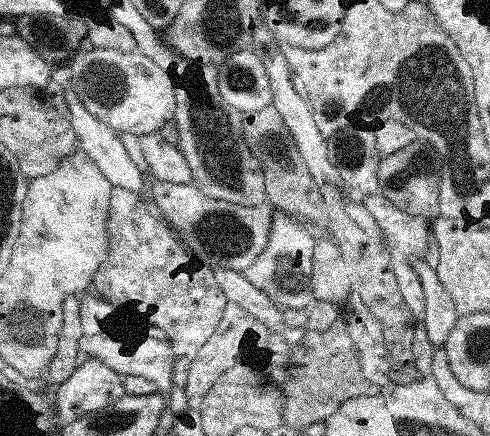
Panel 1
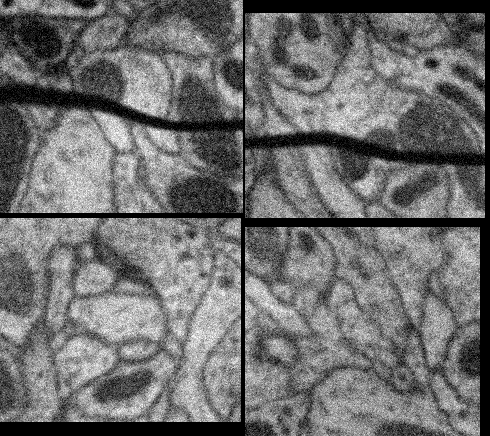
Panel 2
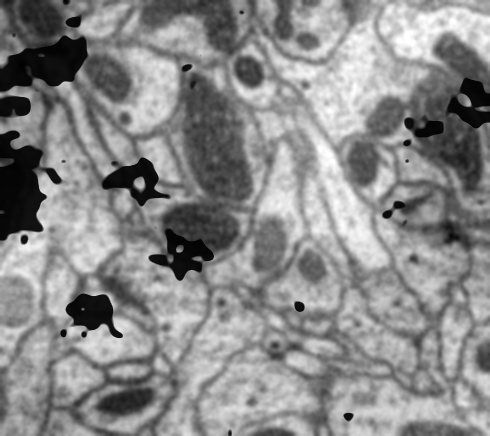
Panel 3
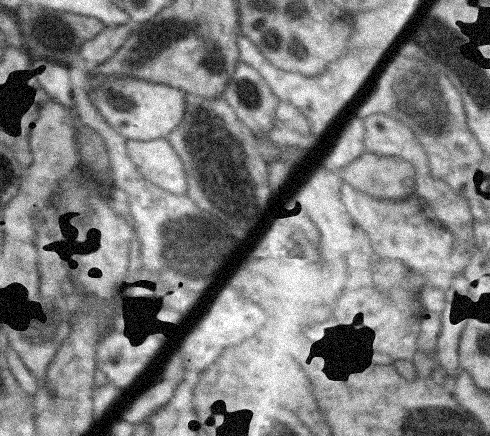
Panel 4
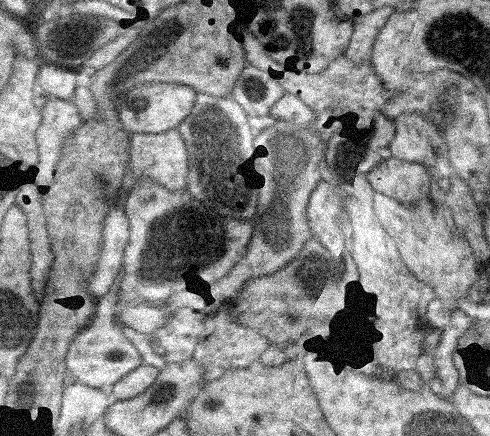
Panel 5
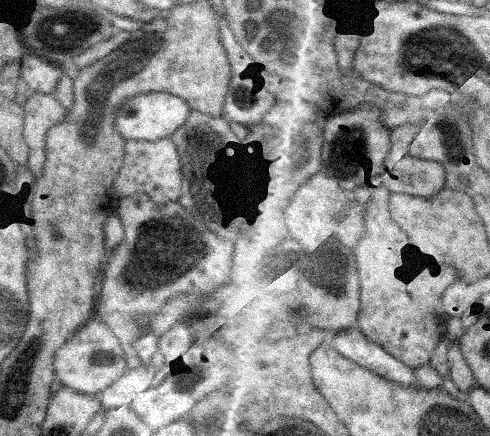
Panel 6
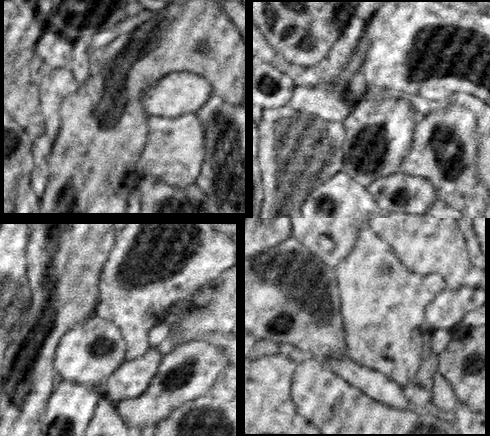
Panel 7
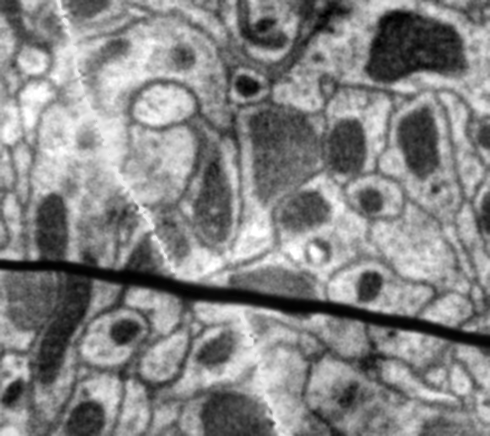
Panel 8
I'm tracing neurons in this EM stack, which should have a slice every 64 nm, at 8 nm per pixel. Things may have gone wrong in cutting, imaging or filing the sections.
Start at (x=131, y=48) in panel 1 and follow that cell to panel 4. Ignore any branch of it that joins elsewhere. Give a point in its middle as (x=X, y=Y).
(x=100, y=49)

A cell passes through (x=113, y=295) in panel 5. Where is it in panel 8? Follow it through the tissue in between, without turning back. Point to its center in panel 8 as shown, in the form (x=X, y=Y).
(x=112, y=340)

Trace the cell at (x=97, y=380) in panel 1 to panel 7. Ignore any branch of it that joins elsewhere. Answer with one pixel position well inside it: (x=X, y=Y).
(x=71, y=408)

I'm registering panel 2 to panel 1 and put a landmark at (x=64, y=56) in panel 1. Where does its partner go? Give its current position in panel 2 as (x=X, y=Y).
(x=53, y=60)

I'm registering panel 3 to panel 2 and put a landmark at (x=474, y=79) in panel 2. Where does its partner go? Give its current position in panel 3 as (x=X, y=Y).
(x=482, y=37)

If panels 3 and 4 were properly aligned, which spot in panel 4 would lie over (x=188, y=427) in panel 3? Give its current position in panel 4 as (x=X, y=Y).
(x=190, y=414)

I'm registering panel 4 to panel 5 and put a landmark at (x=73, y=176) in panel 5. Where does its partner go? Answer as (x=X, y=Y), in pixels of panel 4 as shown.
(x=67, y=173)

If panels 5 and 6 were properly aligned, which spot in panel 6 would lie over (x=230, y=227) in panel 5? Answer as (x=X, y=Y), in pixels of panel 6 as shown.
(x=216, y=234)

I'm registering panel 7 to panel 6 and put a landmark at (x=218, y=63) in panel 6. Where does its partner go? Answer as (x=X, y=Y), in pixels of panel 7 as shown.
(x=235, y=41)

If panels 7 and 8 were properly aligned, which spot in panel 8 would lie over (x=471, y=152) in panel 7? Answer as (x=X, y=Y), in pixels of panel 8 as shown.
(x=439, y=151)

